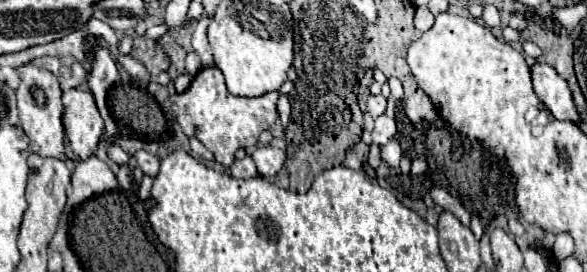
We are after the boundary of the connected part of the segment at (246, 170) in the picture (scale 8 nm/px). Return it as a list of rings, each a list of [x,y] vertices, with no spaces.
[[[246,156],[242,160],[236,160],[232,164],[232,168],[230,168],[230,174],[234,178],[258,178],[260,176],[258,170],[256,170],[256,166],[254,166],[254,160],[250,156]]]

